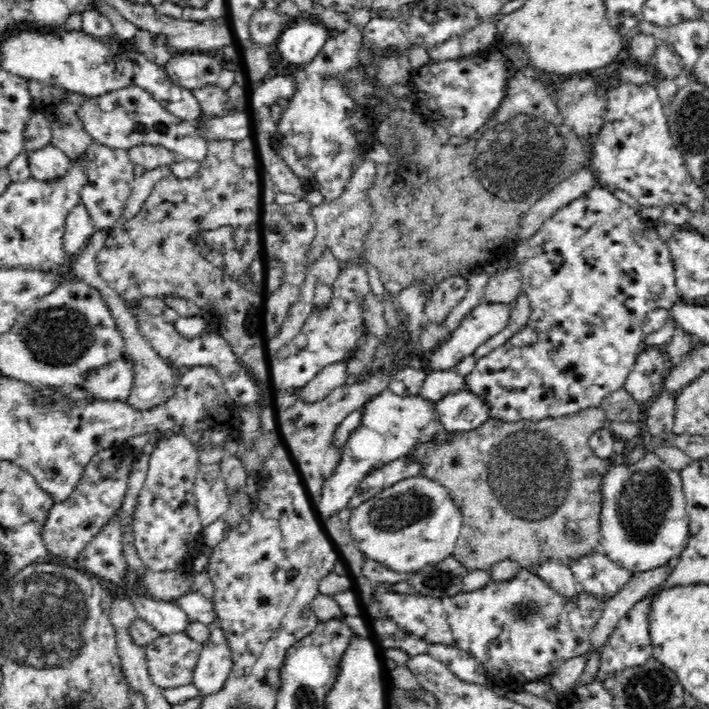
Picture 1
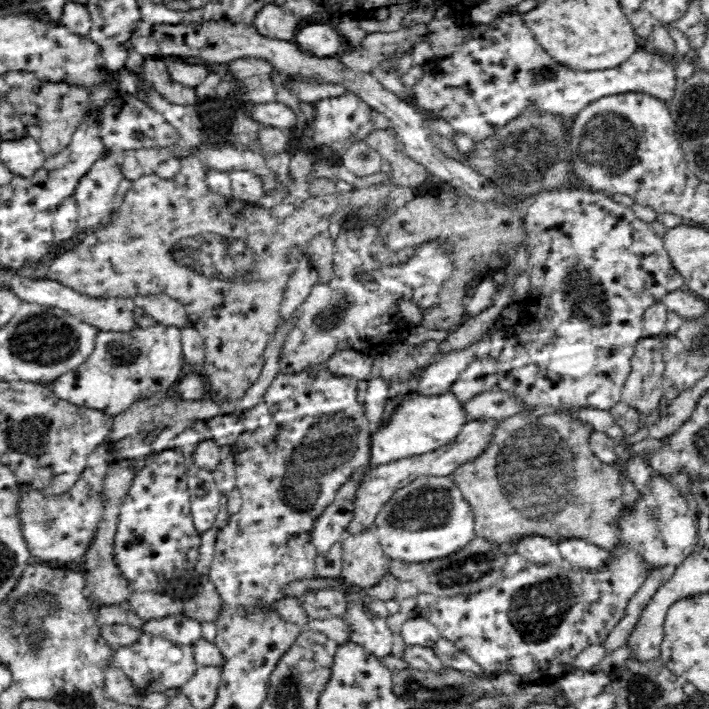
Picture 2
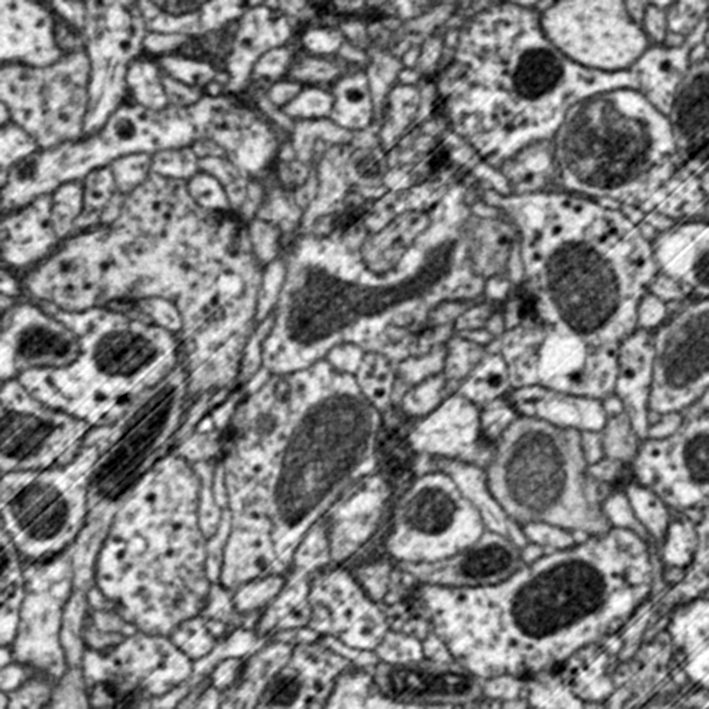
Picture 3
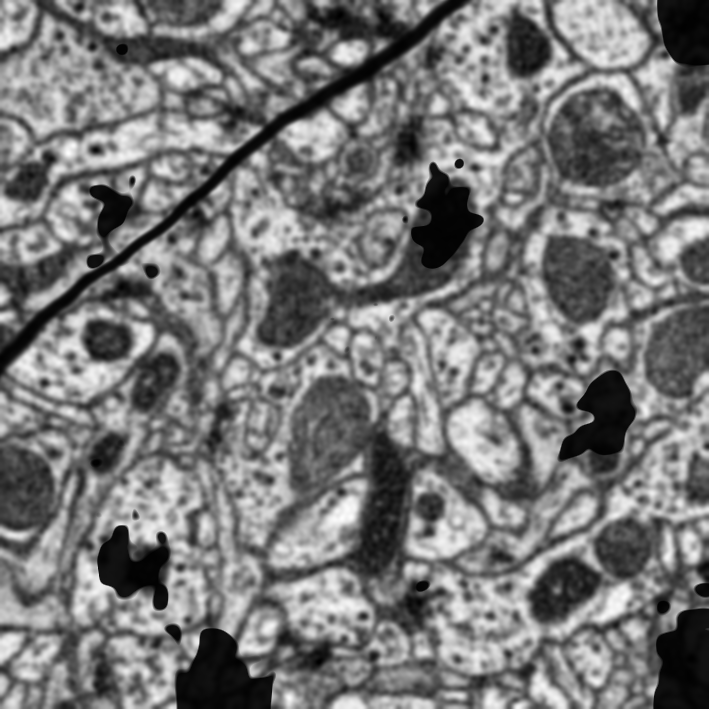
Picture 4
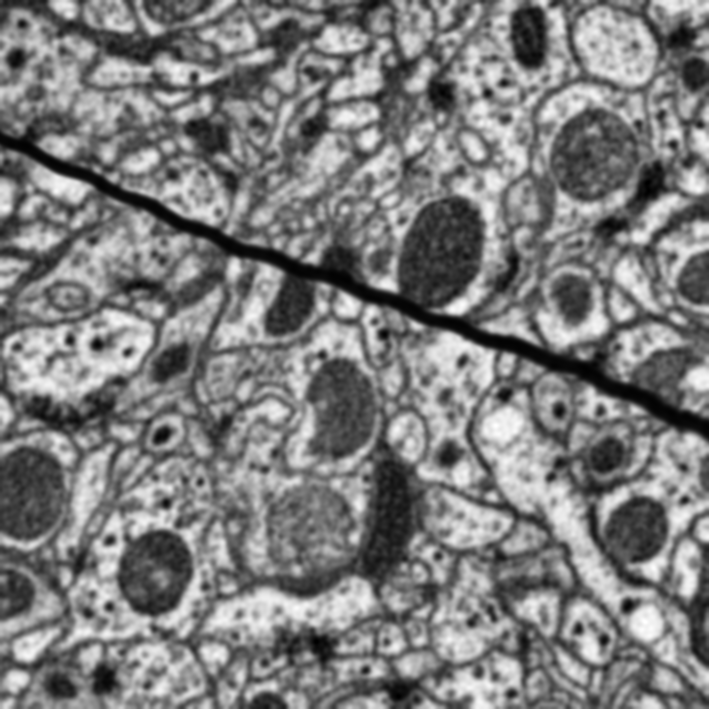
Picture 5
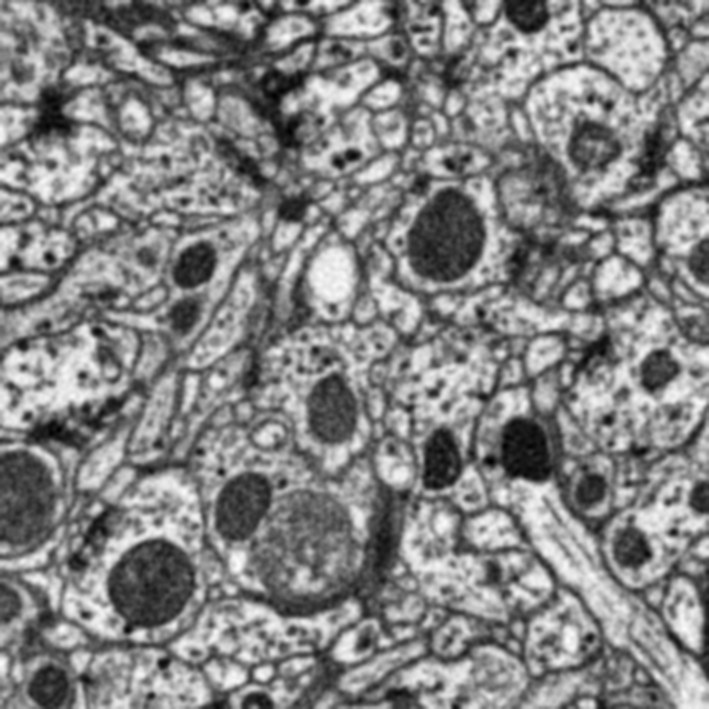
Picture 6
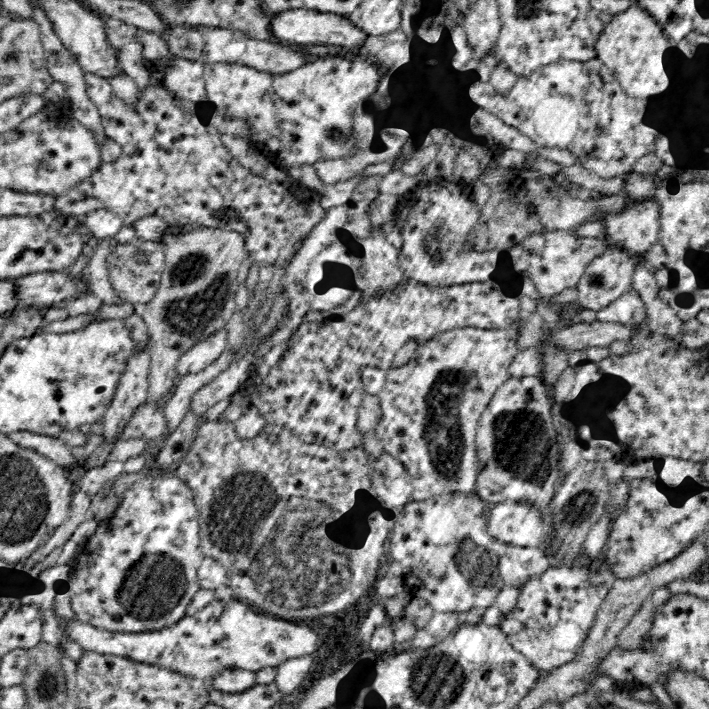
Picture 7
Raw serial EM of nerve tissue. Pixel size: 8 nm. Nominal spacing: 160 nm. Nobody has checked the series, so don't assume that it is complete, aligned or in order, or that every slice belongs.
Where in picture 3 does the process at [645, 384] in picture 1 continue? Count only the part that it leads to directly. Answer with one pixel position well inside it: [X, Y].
[636, 360]

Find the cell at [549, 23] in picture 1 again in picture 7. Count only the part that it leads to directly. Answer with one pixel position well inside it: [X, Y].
[634, 47]

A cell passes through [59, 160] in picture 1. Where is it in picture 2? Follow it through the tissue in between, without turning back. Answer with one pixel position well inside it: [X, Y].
[24, 157]

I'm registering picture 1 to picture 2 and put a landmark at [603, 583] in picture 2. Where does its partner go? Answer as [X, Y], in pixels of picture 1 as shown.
[595, 585]

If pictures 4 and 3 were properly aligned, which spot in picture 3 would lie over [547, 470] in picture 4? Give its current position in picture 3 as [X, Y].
[550, 474]

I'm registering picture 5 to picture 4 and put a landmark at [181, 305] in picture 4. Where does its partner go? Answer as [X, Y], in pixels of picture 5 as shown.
[195, 298]

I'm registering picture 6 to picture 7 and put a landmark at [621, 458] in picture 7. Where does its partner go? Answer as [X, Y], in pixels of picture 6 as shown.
[621, 458]

